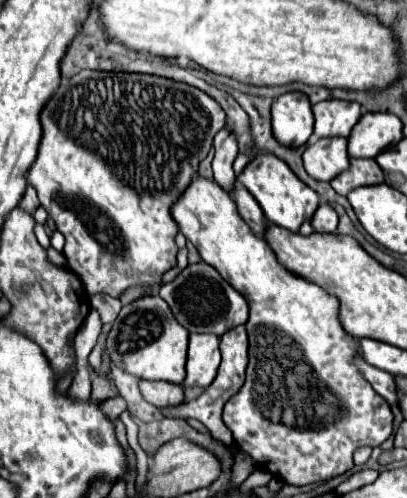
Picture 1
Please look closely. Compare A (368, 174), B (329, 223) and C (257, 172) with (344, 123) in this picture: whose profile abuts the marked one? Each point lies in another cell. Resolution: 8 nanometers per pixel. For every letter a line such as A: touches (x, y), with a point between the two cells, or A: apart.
A: apart
B: apart
C: apart

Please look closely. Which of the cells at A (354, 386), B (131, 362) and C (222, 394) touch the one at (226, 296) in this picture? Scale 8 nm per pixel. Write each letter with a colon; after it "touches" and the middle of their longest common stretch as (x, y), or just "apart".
A: touches (231, 285)
B: touches (172, 313)
C: touches (231, 329)

